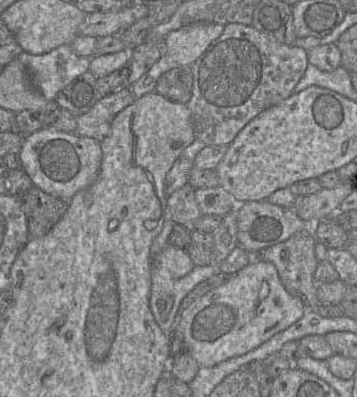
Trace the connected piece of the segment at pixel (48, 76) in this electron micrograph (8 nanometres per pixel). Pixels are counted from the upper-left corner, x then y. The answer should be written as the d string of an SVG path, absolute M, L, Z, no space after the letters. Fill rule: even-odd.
M71 44L39 55L23 51L17 59L27 67L33 86L48 101L55 100L61 89L89 71L90 66L90 58L76 54Z

